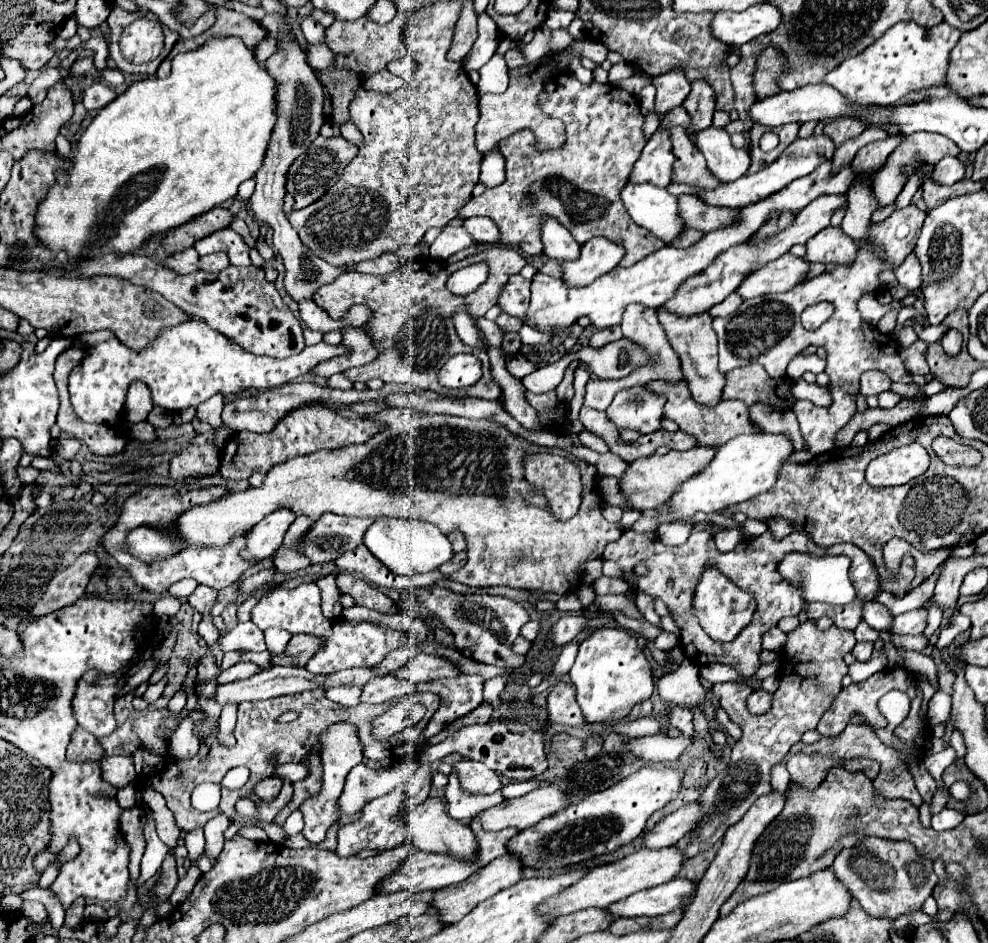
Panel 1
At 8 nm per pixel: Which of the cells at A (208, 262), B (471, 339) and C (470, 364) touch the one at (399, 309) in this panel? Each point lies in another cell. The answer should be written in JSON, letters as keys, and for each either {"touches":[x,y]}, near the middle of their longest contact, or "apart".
{"A":"apart","B":{"touches":[456,331]},"C":{"touches":[474,356]}}

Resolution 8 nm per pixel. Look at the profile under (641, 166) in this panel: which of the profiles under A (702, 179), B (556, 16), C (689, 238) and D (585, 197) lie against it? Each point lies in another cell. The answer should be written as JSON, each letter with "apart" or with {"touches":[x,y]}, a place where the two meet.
{"A":{"touches":[672,154]},"B":"apart","C":"apart","D":{"touches":[635,161]}}

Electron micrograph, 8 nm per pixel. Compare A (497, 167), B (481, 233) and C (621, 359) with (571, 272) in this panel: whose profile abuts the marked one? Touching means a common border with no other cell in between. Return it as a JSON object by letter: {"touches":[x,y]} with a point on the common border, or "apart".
{"A":"apart","B":"apart","C":"apart"}

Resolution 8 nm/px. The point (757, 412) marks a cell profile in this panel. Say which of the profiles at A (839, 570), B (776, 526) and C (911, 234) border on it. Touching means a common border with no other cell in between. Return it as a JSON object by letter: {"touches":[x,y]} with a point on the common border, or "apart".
{"A":"apart","B":"apart","C":{"touches":[799,428]}}

